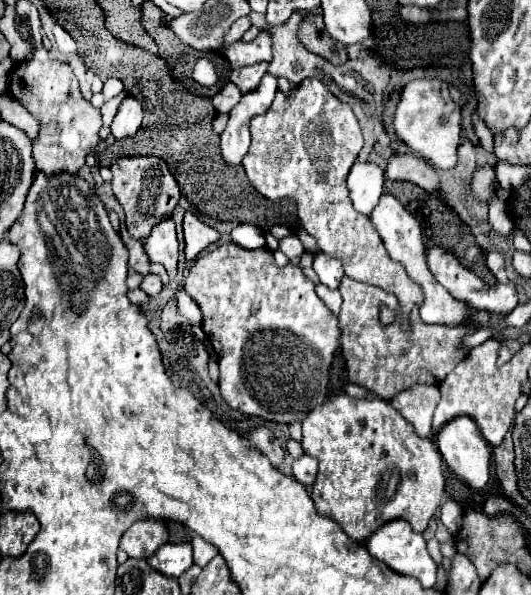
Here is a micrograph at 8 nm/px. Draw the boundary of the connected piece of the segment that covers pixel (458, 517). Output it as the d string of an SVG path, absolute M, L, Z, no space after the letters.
M447 500L441 508L441 522L451 532L451 536L457 536L463 522L463 508L455 500Z

